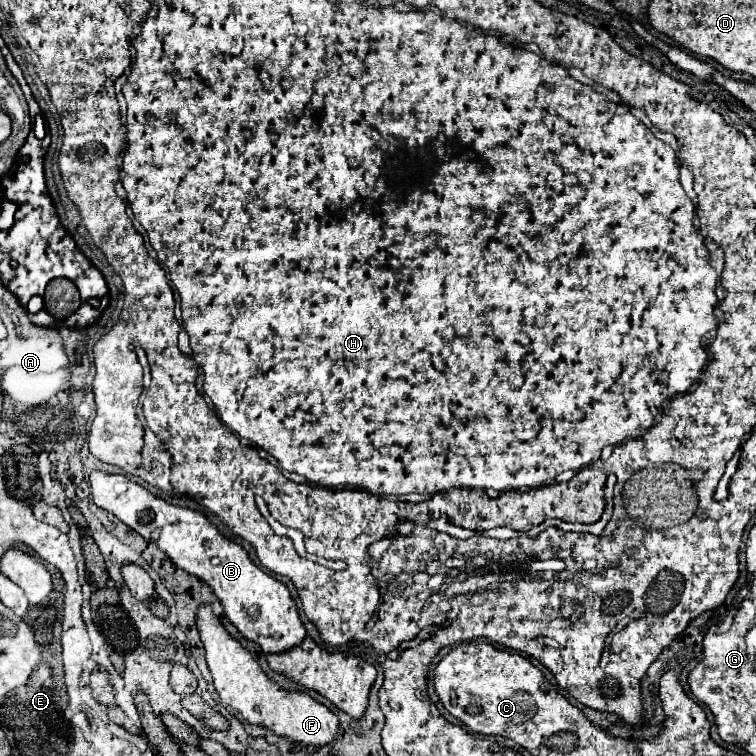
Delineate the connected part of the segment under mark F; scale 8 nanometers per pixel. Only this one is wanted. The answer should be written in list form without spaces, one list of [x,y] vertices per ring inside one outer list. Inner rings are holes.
[[[202,606],[198,610],[198,630],[206,648],[206,662],[208,670],[214,680],[214,688],[220,700],[242,714],[242,718],[250,724],[264,726],[274,734],[288,738],[298,746],[328,746],[336,740],[340,732],[340,722],[334,712],[330,712],[324,704],[312,700],[304,692],[286,692],[276,682],[272,682],[252,654],[234,640],[220,620],[212,614],[210,606]]]

